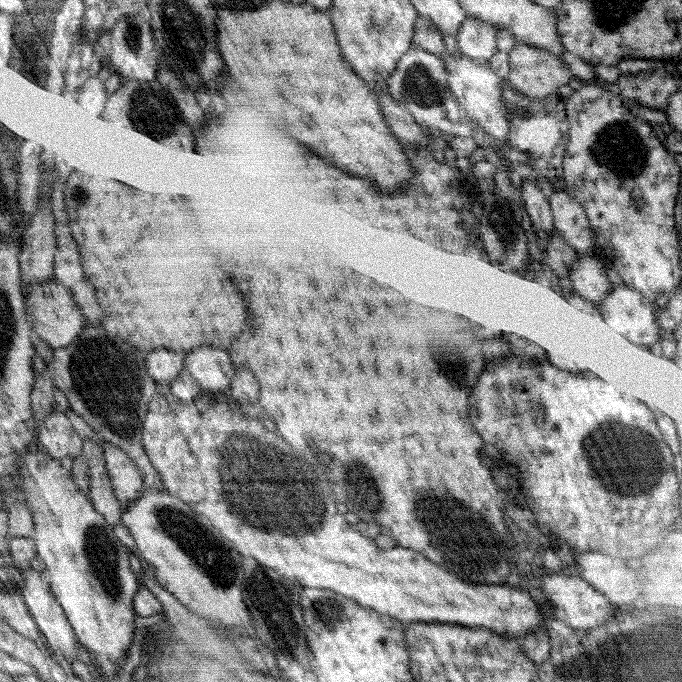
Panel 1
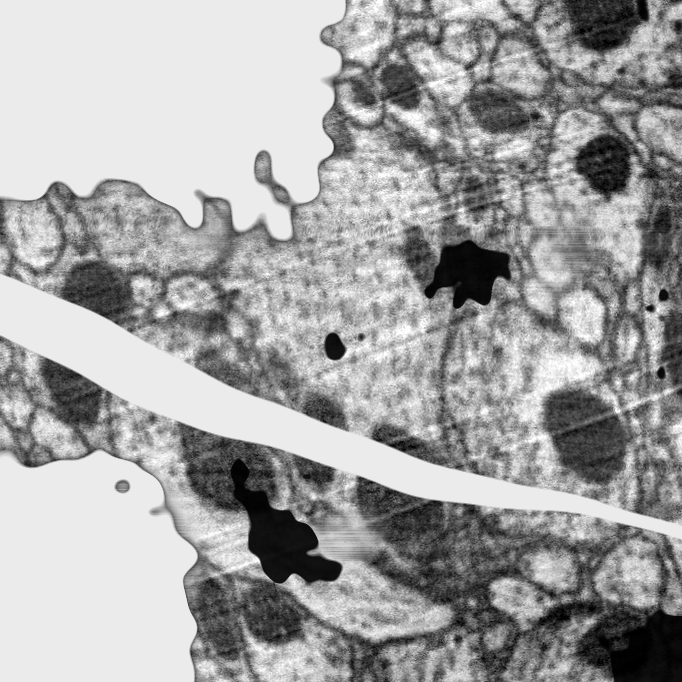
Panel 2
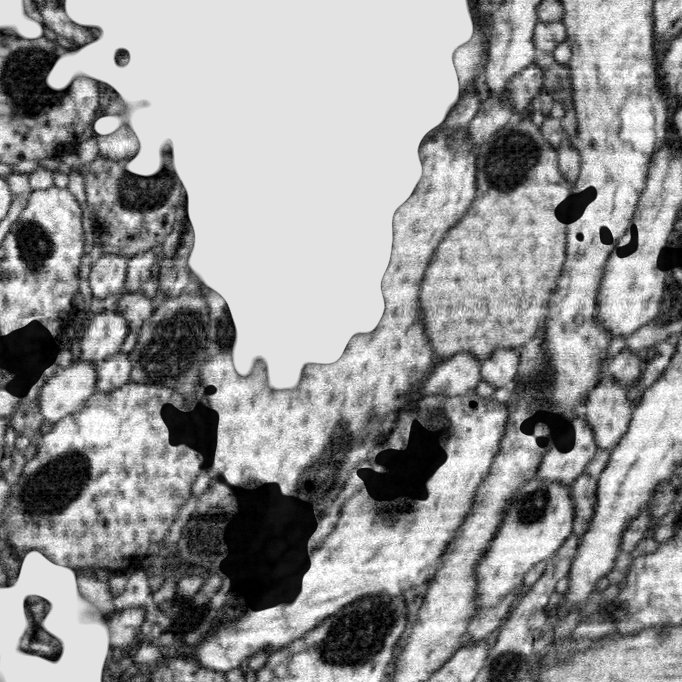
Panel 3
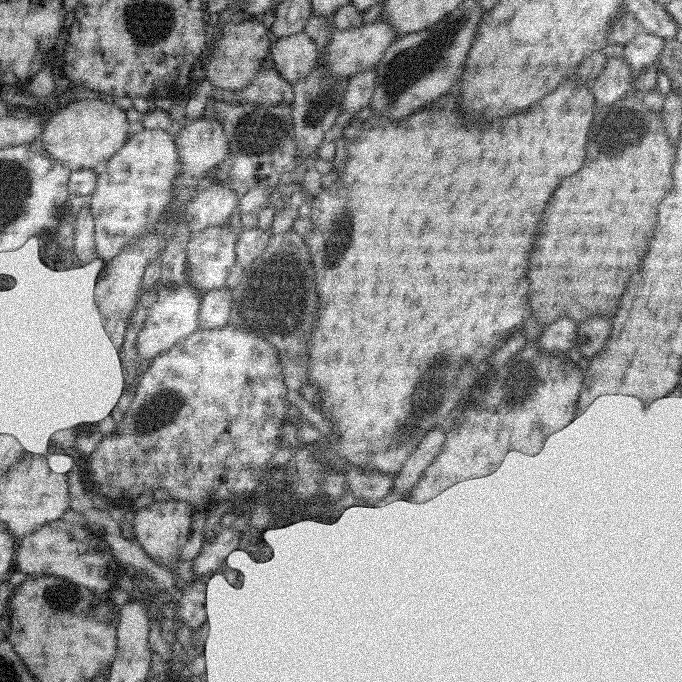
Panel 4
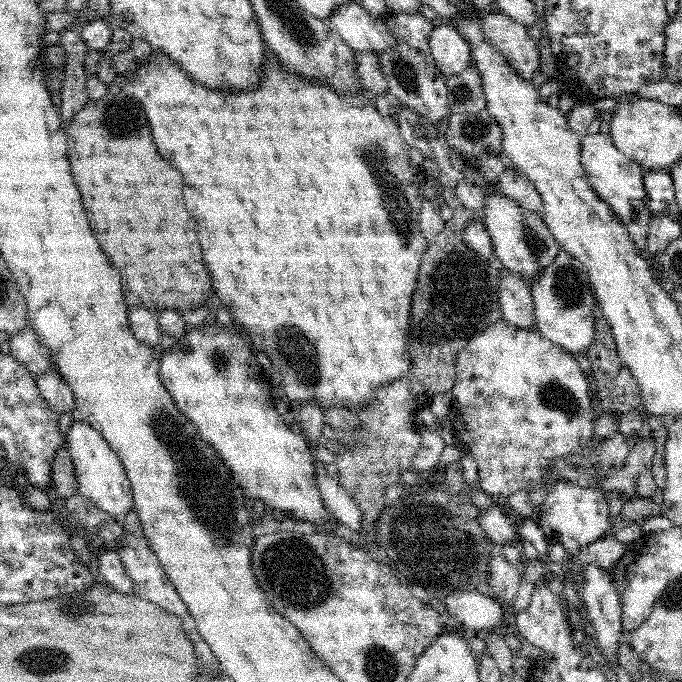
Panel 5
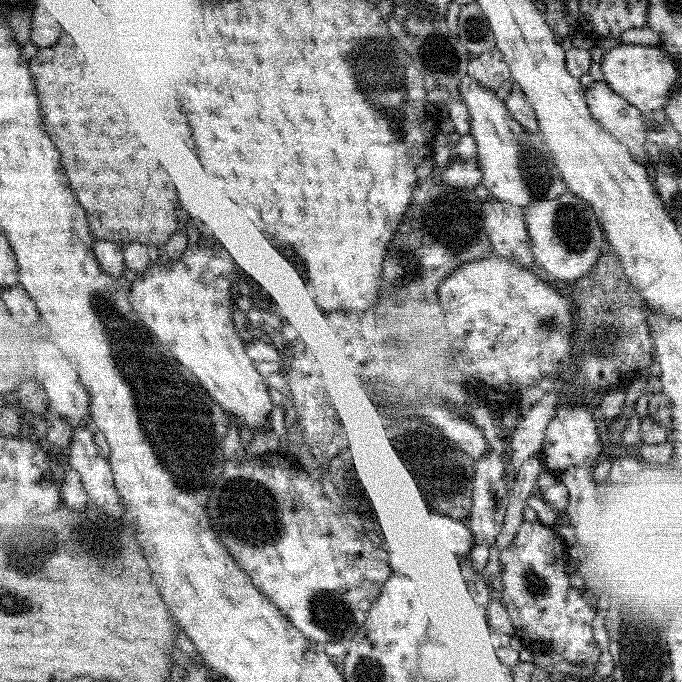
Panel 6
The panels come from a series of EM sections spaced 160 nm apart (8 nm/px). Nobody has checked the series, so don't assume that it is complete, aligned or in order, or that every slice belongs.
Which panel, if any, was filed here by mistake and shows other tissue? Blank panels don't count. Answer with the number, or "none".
none

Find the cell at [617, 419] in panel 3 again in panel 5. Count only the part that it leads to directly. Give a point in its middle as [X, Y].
[25, 346]

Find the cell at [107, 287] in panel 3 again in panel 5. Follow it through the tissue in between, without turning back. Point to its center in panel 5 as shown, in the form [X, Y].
[519, 189]

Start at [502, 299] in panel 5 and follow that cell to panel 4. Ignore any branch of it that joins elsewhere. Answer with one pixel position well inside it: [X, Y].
[214, 308]

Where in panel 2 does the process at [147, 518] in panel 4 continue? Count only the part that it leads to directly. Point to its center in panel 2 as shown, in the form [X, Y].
[555, 568]

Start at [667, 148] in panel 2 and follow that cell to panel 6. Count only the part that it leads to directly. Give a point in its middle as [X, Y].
[644, 76]

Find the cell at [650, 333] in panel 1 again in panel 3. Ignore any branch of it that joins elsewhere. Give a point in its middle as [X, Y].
[60, 396]

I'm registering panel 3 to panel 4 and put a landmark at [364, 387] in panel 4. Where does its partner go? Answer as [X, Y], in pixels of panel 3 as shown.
[282, 433]

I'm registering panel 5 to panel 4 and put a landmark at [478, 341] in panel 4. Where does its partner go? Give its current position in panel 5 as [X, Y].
[266, 335]

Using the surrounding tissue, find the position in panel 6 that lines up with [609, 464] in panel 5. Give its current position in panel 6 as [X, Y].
[609, 399]

